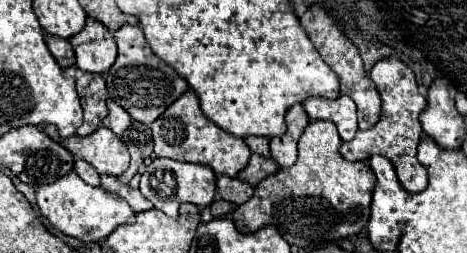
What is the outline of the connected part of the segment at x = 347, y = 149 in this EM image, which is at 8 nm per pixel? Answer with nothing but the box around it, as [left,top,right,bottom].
[340,57,428,193]

